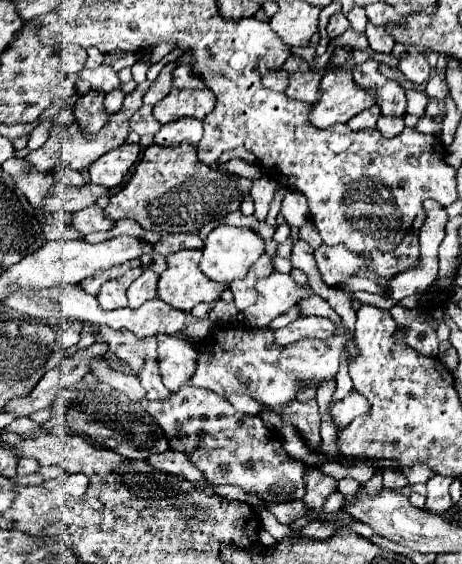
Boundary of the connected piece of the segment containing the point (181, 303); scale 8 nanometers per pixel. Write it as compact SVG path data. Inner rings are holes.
M180 250L166 258L168 268L158 280L158 298L178 310L192 310L198 302L216 302L226 284L204 278L198 264L202 250Z

